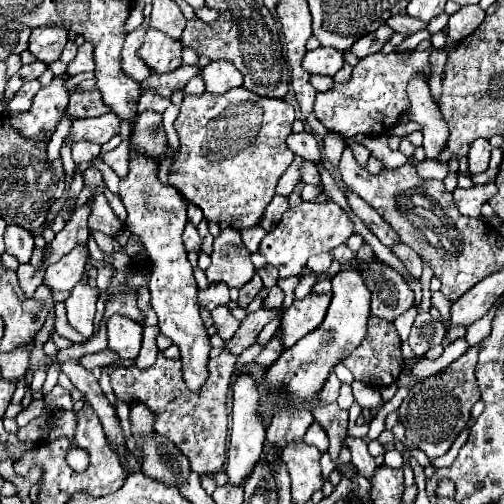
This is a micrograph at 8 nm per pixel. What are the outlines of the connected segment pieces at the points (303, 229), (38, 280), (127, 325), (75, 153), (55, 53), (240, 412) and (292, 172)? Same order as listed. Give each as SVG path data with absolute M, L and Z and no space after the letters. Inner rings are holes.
M310 200L284 212L280 224L262 238L260 254L266 258L268 264L278 268L280 278L298 276L300 268L306 264L306 260L312 254L328 252L340 242L346 242L352 236L352 232L354 232L352 218L334 200L326 200L326 202Z
M24 264L24 266L18 266L16 274L18 274L18 282L20 282L20 290L24 292L26 298L32 298L32 294L36 292L36 288L42 284L42 274L44 274L44 264L42 264L42 270L36 272L30 264Z
M112 316L108 320L108 348L120 356L120 360L136 358L142 342L142 326L126 316Z
M80 140L80 142L76 142L76 146L72 146L72 158L74 158L76 164L90 162L98 154L100 154L100 144L94 144L94 142L88 142L88 140Z
M34 28L30 36L30 54L36 56L40 62L56 62L68 42L68 32L64 28Z
M238 374L232 382L234 390L234 406L232 406L232 432L230 432L230 448L228 448L228 462L224 472L228 474L228 484L230 486L244 486L248 474L256 468L260 456L262 456L262 444L266 436L266 428L262 420L256 416L258 408L258 384L248 376L248 374Z
M299 156L295 157L290 167L280 178L275 189L276 194L288 196L294 190L296 184L302 180L300 174L300 164L302 164L302 160Z

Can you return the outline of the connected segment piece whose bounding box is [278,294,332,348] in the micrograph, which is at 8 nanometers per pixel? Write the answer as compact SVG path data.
M308 294L304 300L294 300L294 304L282 312L278 338L284 348L294 346L304 334L320 326L330 298L332 294Z

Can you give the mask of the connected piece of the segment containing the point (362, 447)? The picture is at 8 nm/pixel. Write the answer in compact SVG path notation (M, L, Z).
M346 436L344 444L346 444L346 446L350 448L350 452L352 452L352 464L356 466L358 474L362 474L364 478L372 480L372 472L376 470L376 462L374 462L374 458L372 458L370 452L368 452L366 442L360 440L360 438L350 438L350 436Z

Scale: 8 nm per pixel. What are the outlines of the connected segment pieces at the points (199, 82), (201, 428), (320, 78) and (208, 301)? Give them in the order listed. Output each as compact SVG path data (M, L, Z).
M199 74L189 80L183 89L184 96L197 95L200 96L205 92L205 84L202 76Z
M226 348L218 358L212 358L208 362L210 376L202 390L190 392L188 386L182 380L182 370L180 370L180 360L170 360L164 358L162 354L158 356L156 364L140 370L136 366L120 366L110 374L110 382L114 388L114 394L118 400L132 402L140 400L150 410L156 412L158 420L154 424L154 430L158 434L168 436L190 460L190 466L198 474L208 474L208 472L220 472L226 462L226 394L230 388L230 380L234 374L234 362L236 356L230 354Z
M319 74L311 75L310 83L318 92L326 92L334 85L332 77Z
M216 282L216 286L208 286L204 290L198 290L198 304L200 308L208 308L212 310L214 306L222 304L226 306L230 302L230 294L228 294L228 286L224 286L224 282Z

